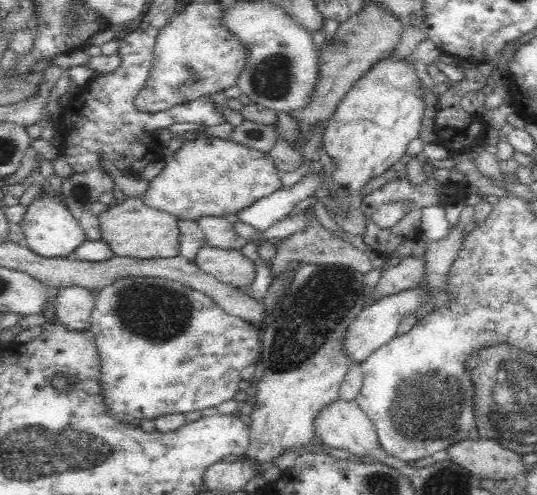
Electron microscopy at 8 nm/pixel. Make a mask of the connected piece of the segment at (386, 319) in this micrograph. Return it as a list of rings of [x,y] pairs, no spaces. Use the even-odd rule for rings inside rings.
[[[416,287],[368,303],[365,309],[356,317],[356,320],[352,321],[352,324],[348,327],[344,344],[342,344],[343,351],[351,359],[351,365],[354,365],[354,363],[362,364],[376,349],[382,348],[388,341],[391,341],[397,335],[403,317],[415,314],[428,301],[429,291],[423,289],[423,287]]]

